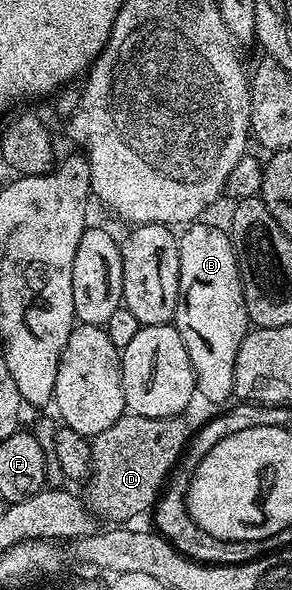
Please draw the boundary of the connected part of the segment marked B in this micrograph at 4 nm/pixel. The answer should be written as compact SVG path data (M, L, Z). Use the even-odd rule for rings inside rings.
M196 221L183 228L180 241L180 288L174 326L190 353L190 365L194 369L199 398L212 403L227 404L234 395L234 361L238 361L238 349L248 335L250 324L246 313L246 301L242 293L242 281L232 238L223 226L211 227L205 221Z

